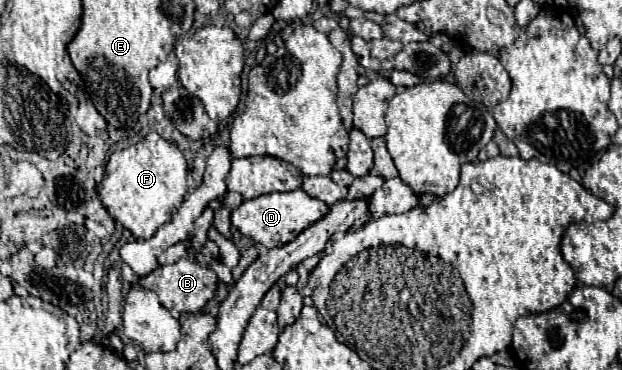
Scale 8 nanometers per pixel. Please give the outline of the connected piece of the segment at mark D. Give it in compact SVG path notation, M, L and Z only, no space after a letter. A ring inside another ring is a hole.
M298 188L292 192L270 192L254 200L244 200L238 208L232 210L230 222L242 236L266 248L274 248L292 242L304 228L308 228L310 224L314 224L326 214L328 214L328 206L324 202L310 198L302 188Z

